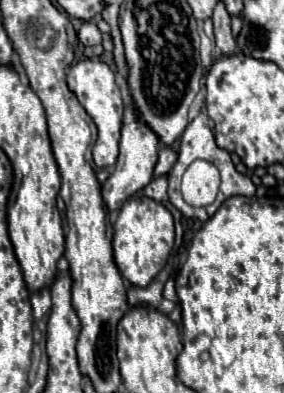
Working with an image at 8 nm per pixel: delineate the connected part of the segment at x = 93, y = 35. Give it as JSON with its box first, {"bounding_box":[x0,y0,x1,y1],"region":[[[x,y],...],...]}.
{"bounding_box":[78,22,102,46],"region":[[[84,22],[80,32],[78,32],[78,38],[80,38],[80,42],[84,46],[98,46],[98,44],[102,44],[102,34],[96,28],[94,22]]]}

